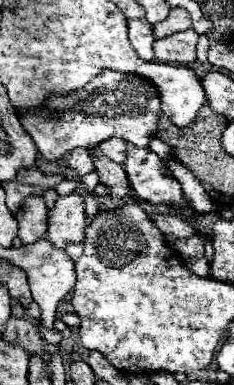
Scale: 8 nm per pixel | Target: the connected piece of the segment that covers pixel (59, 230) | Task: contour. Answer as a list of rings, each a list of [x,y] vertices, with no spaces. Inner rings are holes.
[[[80,194],[58,196],[54,208],[48,212],[48,238],[54,246],[66,248],[66,244],[82,242],[86,228],[84,198]]]

